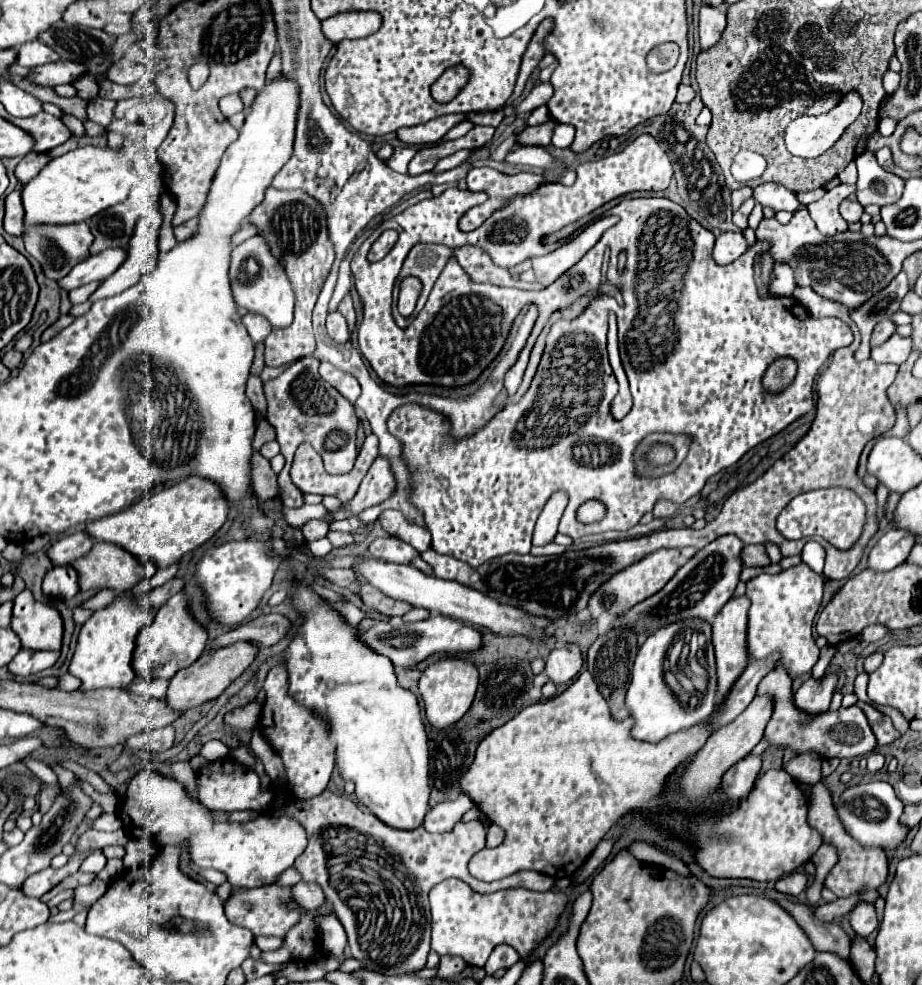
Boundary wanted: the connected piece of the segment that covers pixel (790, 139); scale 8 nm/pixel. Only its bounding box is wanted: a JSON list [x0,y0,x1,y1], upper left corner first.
[785,91,863,159]

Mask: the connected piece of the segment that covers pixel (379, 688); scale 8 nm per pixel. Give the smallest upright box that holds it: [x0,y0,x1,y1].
[285,583,429,831]

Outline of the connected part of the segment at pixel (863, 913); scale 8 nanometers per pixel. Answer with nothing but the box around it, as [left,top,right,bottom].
[849,905,877,937]

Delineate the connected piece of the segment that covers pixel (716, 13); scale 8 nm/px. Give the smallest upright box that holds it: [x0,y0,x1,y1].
[699,5,725,49]

